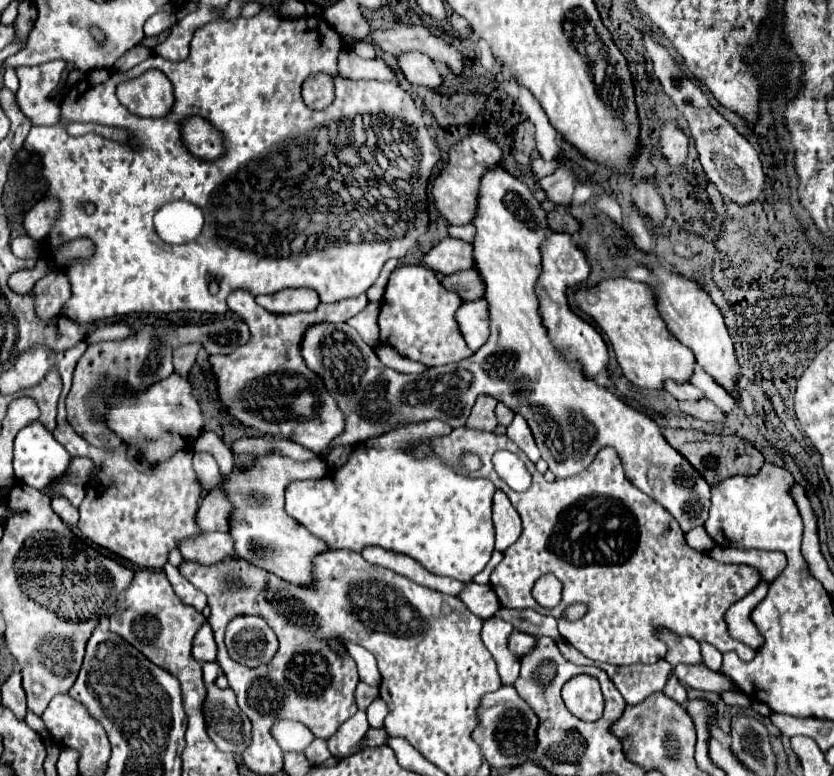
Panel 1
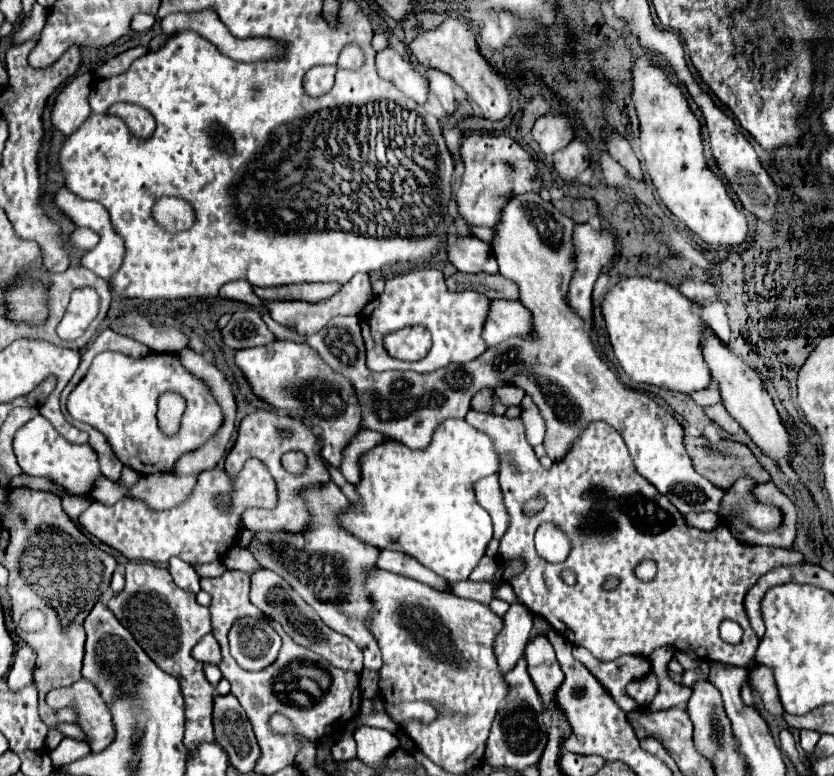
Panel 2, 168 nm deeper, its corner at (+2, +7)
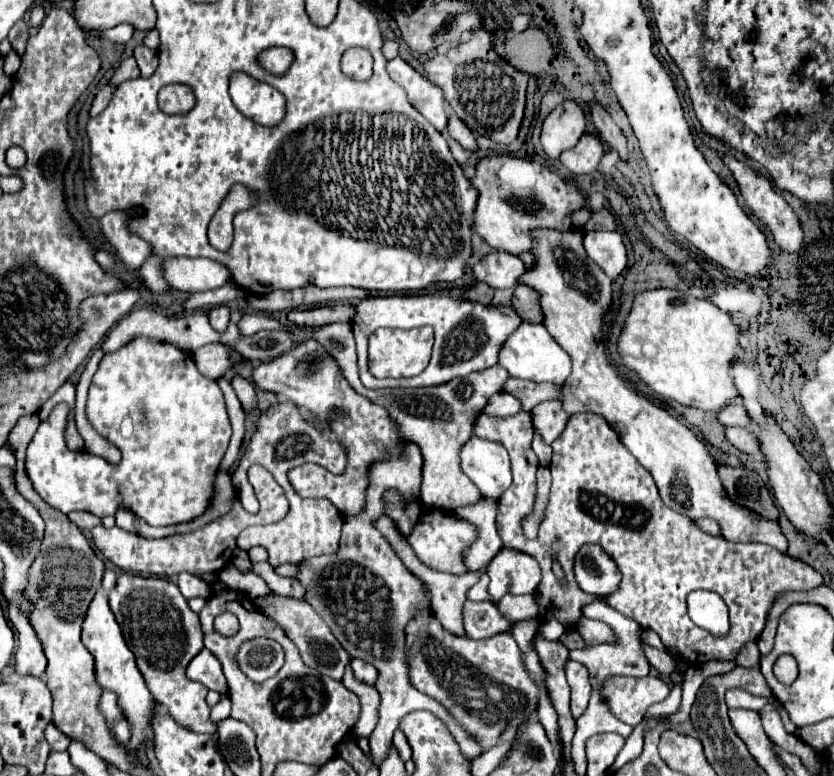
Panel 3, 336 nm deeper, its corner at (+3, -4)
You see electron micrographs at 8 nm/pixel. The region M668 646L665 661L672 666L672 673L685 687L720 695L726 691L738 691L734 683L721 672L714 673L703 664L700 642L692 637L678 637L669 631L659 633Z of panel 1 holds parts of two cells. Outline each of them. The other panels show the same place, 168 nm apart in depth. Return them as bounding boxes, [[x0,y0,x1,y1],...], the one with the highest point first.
[[659,631,703,666],[672,664,738,695]]

